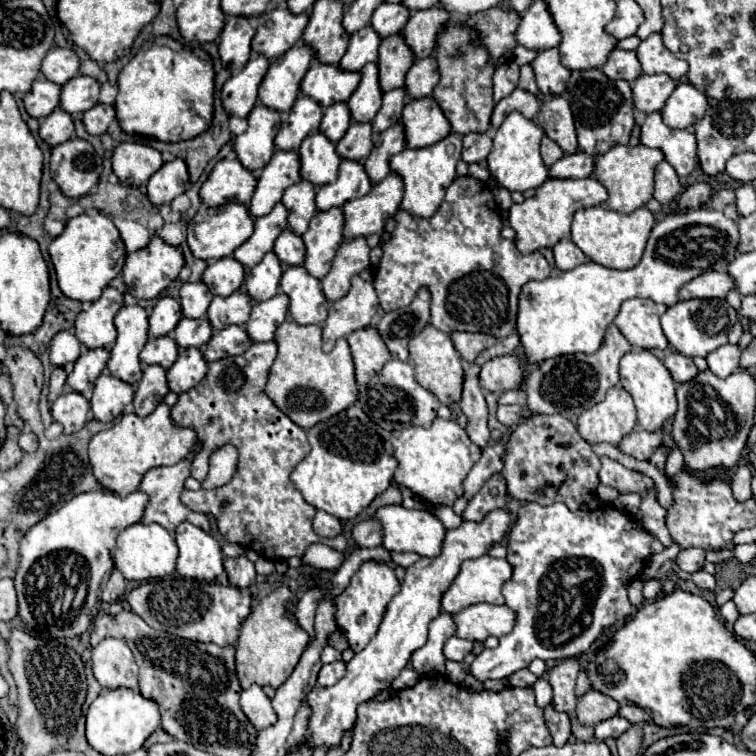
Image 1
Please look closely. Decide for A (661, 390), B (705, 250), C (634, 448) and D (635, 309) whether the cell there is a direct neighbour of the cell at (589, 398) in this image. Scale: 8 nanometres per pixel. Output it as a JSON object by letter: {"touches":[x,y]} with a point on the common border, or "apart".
{"A":{"touches":[619,364]},"B":{"touches":[579,352]},"C":"apart","D":{"touches":[623,335]}}

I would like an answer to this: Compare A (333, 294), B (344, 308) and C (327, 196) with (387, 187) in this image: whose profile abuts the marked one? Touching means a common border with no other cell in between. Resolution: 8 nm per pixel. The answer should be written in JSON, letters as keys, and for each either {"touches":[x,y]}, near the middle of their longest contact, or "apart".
{"A":{"touches":[355,237]},"B":"apart","C":{"touches":[359,197]}}

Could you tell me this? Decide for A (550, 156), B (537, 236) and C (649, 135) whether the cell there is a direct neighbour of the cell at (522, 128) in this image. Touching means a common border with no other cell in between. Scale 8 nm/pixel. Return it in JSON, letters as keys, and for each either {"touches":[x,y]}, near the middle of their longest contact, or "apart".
{"A":{"touches":[540,153]},"B":{"touches":[541,184]},"C":"apart"}

